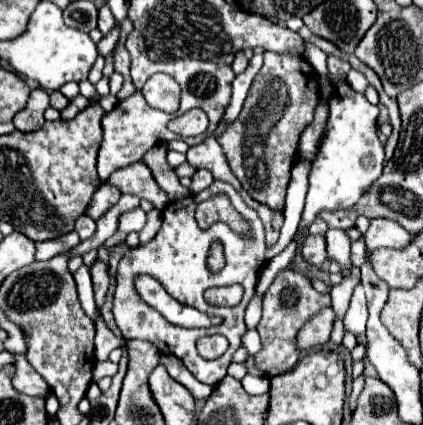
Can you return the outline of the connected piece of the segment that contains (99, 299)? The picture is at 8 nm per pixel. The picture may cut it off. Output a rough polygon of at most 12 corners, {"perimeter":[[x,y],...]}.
{"perimeter":[[97,260],[91,268],[97,308],[103,308],[109,274]]}

